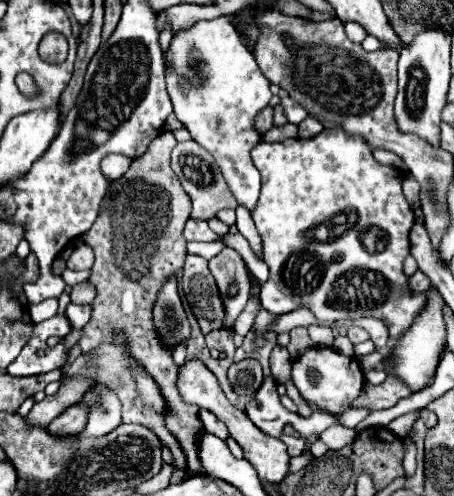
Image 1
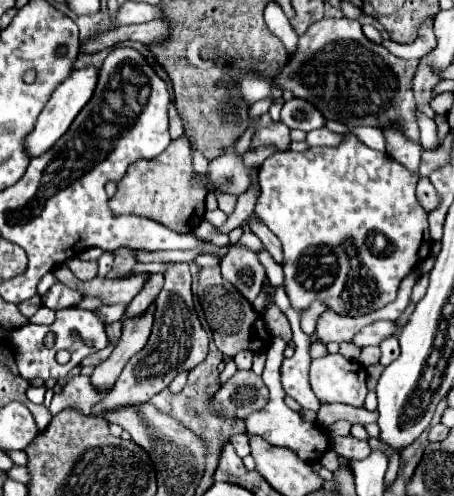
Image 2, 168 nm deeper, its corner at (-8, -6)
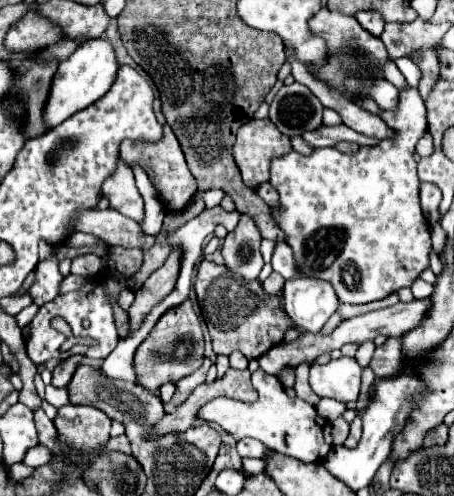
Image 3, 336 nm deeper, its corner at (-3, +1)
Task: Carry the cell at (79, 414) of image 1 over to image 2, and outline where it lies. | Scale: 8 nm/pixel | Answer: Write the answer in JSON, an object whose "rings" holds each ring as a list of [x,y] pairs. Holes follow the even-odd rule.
{"rings":[[[172,263],[164,271],[164,287],[156,297],[156,315],[152,335],[142,351],[138,351],[128,365],[124,367],[122,375],[108,391],[104,401],[96,405],[96,415],[104,409],[114,409],[120,405],[138,405],[150,401],[156,393],[166,389],[172,379],[182,371],[192,371],[198,363],[202,363],[208,355],[208,335],[194,311],[192,299],[192,277],[188,263]]]}

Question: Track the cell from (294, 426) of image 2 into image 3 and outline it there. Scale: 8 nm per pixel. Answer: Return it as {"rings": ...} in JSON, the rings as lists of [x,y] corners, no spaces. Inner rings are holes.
{"rings":[[[261,368],[253,372],[253,384],[255,390],[259,392],[259,400],[255,404],[215,398],[199,410],[199,420],[217,422],[235,440],[247,436],[263,442],[269,450],[293,456],[301,462],[323,462],[323,458],[333,446],[333,438],[331,438],[331,424],[317,414],[315,406],[299,398],[289,398],[281,382],[275,376],[263,372]]]}

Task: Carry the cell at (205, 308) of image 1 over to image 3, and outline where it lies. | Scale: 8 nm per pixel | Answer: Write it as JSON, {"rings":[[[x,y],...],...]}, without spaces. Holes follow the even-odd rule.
{"rings":[[[203,260],[197,268],[195,278],[197,300],[205,318],[205,324],[211,334],[215,354],[231,354],[233,350],[241,350],[249,360],[259,358],[273,346],[283,340],[285,330],[291,326],[289,318],[283,318],[283,310],[279,308],[277,296],[269,296],[265,300],[265,292],[259,280],[245,282],[241,276],[231,274],[225,266]]]}

